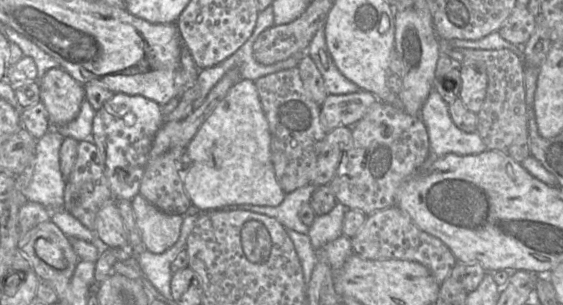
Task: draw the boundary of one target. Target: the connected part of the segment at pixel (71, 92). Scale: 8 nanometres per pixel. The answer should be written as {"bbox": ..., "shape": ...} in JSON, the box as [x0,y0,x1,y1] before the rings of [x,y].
{"bbox":[39,67,85,125],"shape":[[[60,67],[49,69],[39,80],[40,102],[45,106],[52,125],[63,125],[77,117],[85,99],[84,87]]]}

